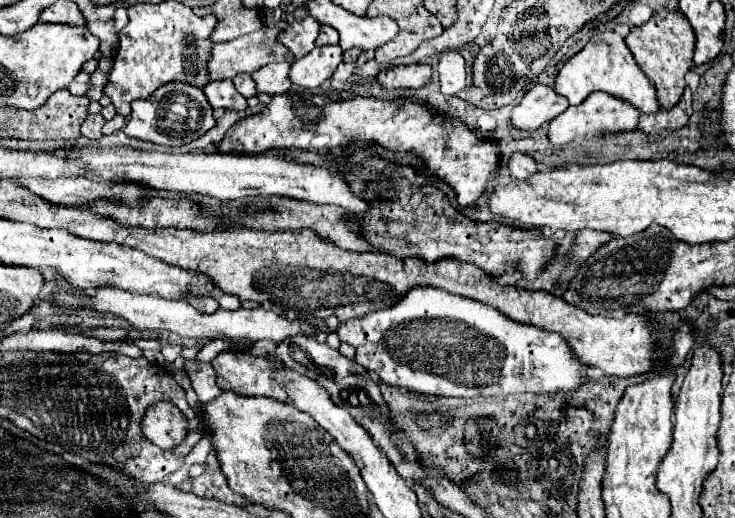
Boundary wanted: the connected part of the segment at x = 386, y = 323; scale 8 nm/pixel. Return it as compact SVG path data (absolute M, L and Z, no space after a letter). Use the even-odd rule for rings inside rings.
M411 289L395 309L341 323L337 333L341 341L355 347L355 361L373 371L379 381L425 395L475 399L523 391L555 393L573 391L585 379L581 375L581 363L571 357L567 343L559 335L543 333L543 329L535 329L533 325L517 325L517 321L501 317L491 305L467 301L467 297L455 297L453 293L439 293L439 289Z

